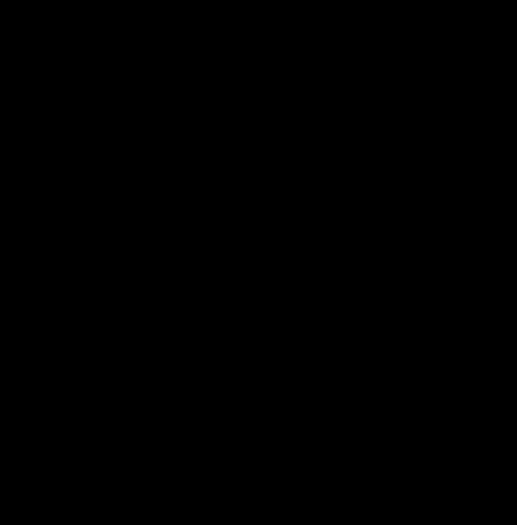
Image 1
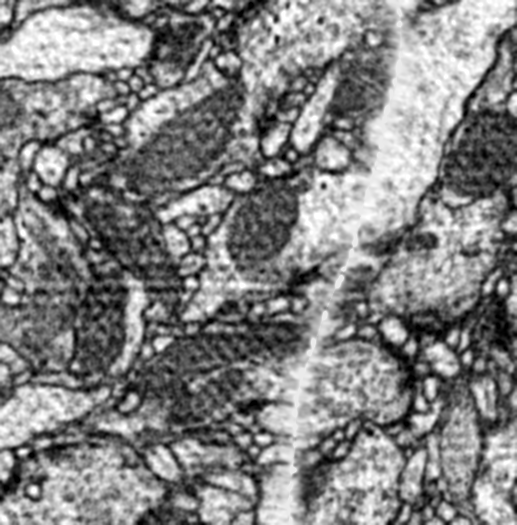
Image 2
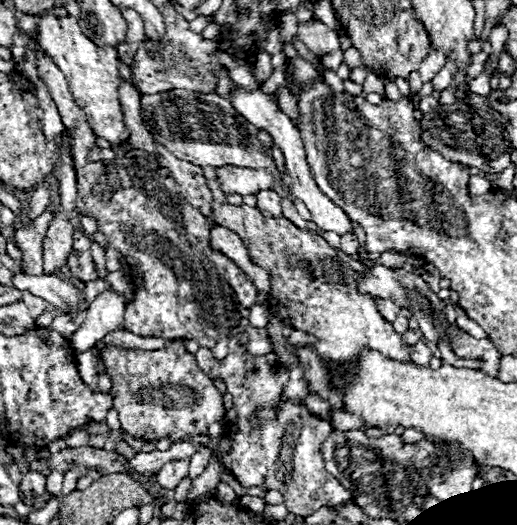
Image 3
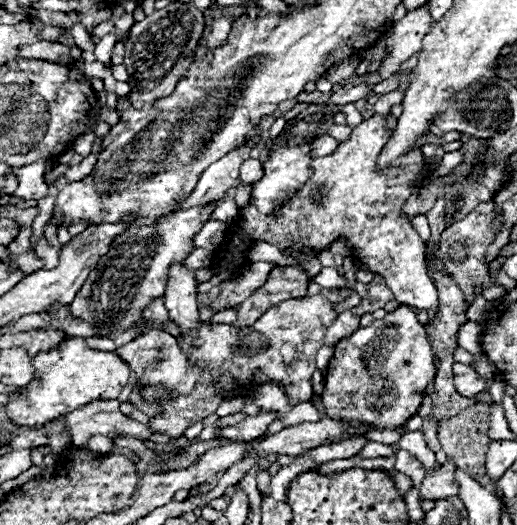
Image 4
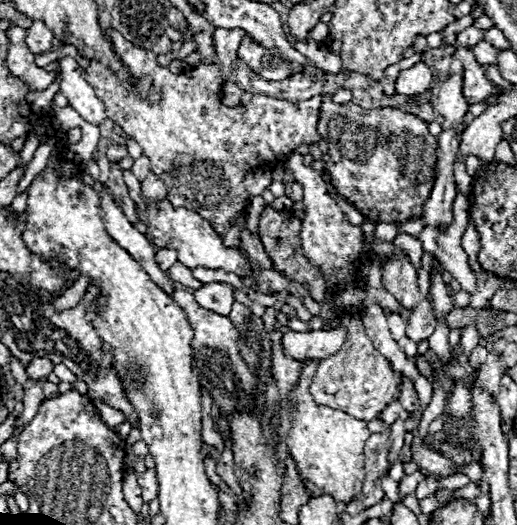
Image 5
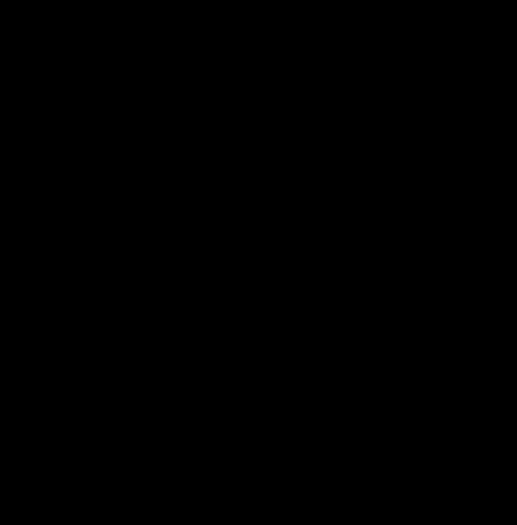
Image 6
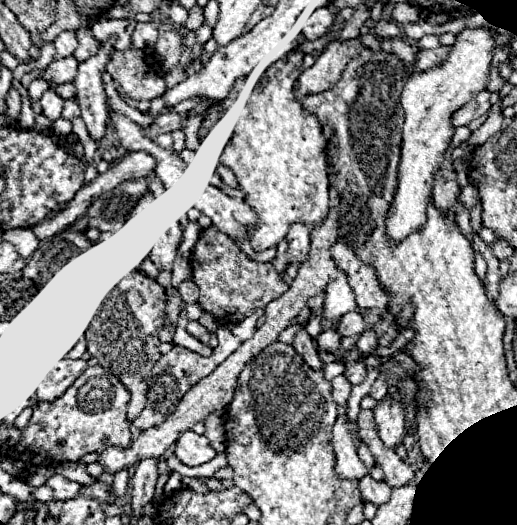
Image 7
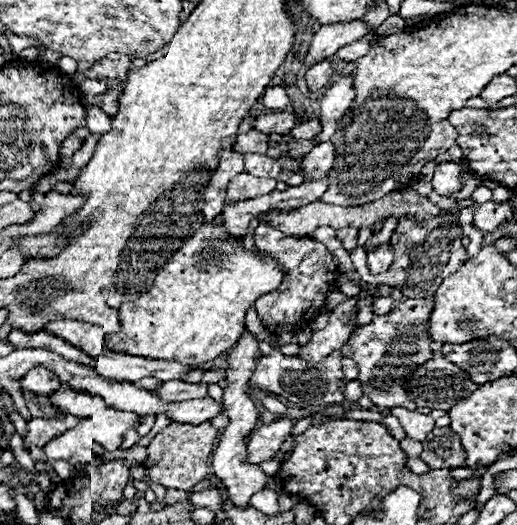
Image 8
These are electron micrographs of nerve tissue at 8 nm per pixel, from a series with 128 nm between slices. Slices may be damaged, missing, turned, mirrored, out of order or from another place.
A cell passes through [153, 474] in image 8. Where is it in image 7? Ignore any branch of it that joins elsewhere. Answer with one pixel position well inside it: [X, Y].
[140, 80]

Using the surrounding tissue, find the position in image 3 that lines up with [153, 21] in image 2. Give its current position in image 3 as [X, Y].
[494, 113]

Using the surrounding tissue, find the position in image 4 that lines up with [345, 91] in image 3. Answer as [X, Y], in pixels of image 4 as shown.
[104, 158]

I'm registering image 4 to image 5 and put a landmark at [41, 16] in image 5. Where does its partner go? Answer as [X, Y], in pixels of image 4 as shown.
[461, 3]

